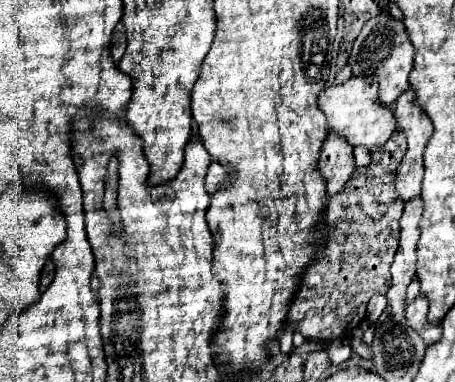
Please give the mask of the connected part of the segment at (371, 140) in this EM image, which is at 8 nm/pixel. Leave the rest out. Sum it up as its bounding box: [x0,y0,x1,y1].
[318,77,396,149]

